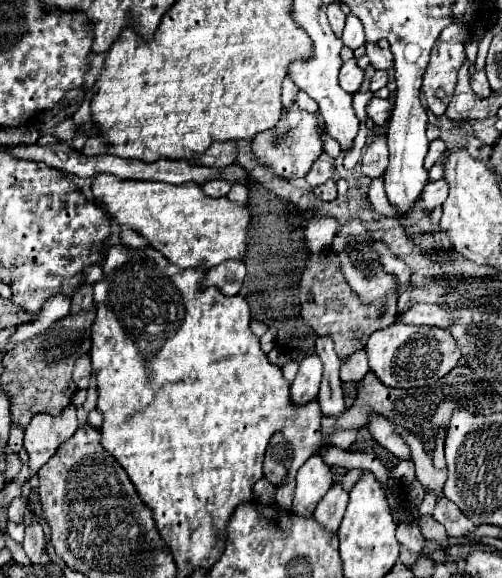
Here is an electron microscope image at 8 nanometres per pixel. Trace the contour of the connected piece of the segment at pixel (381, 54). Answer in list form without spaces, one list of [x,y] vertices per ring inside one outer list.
[[[366,41],[364,47],[366,47],[366,55],[370,57],[372,67],[384,69],[384,71],[394,67],[394,59],[392,59],[392,53],[388,49],[380,49],[376,43],[370,43],[370,41]]]

